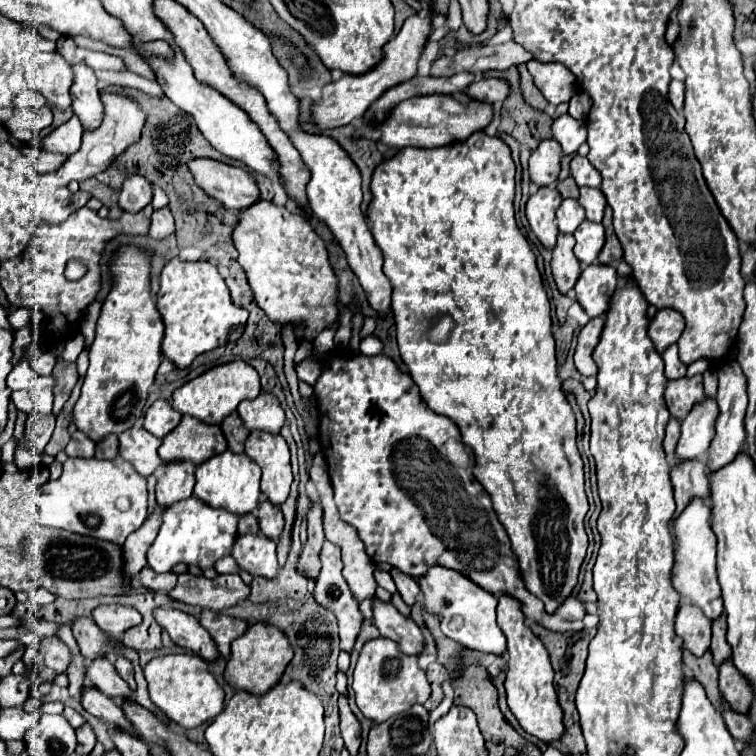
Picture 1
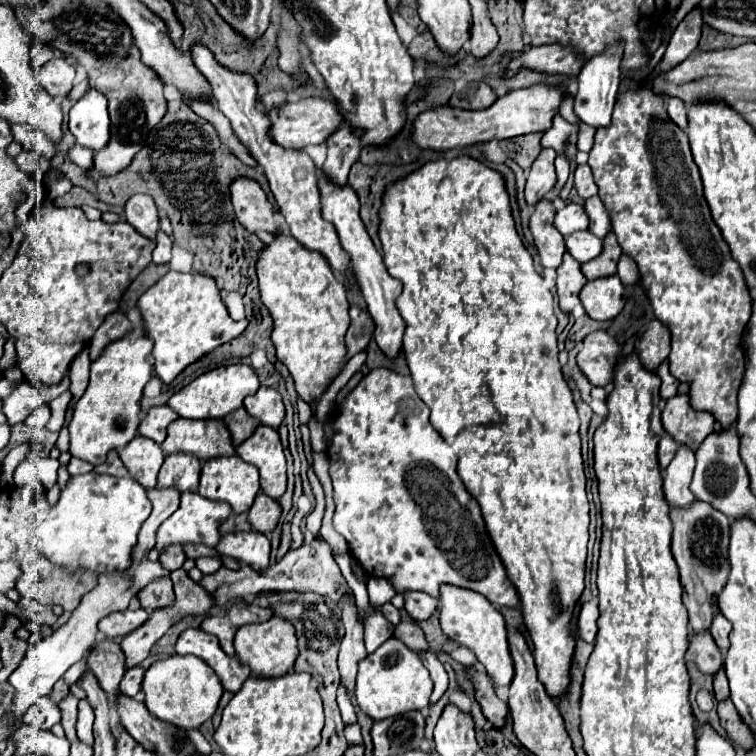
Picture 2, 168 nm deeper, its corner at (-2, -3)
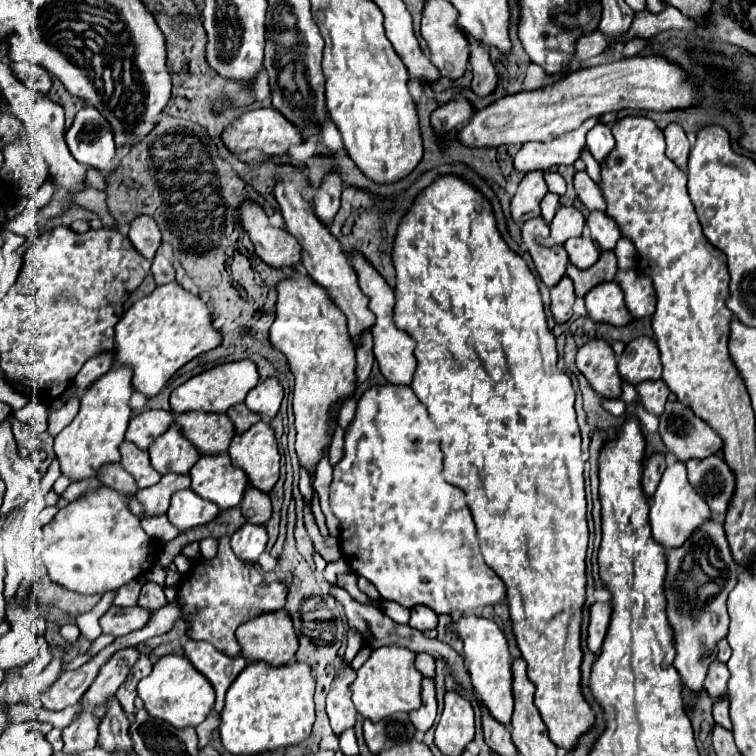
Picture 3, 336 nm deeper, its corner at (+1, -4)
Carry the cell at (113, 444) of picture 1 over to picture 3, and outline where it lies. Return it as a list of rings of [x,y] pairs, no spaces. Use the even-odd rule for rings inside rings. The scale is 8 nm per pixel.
[[[106,464],[100,474],[98,474],[100,482],[116,492],[122,492],[122,494],[136,494],[138,492],[138,486],[136,482],[132,480],[132,476],[128,472],[124,472],[124,468],[120,464]]]

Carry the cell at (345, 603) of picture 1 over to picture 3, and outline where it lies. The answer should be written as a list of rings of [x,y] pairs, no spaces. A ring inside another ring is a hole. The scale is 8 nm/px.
[[[340,666],[334,686],[328,692],[326,698],[326,714],[330,718],[330,726],[336,736],[340,736],[344,730],[354,728],[356,722],[356,708],[350,700],[350,684],[354,682],[356,672],[350,666]]]

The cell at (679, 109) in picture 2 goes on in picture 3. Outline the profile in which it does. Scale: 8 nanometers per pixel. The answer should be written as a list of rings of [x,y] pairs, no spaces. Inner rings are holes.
[[[670,124],[664,130],[666,138],[666,156],[682,170],[686,170],[688,164],[688,154],[690,154],[690,142],[684,134],[684,130],[678,124]]]

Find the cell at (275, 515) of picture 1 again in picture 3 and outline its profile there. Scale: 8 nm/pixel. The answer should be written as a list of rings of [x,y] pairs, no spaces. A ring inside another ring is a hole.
[[[250,486],[244,492],[240,508],[242,508],[242,516],[250,524],[266,524],[270,520],[270,514],[272,514],[272,506],[270,506],[268,494],[260,492],[254,486]]]

